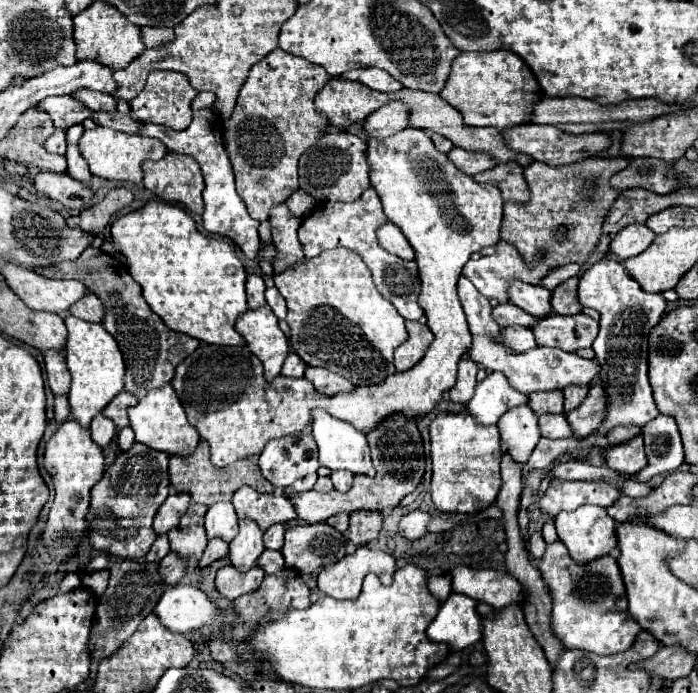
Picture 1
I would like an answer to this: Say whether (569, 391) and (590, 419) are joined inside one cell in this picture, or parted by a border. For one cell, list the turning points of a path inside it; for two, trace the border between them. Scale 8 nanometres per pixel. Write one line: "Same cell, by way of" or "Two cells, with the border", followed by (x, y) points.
Two cells, with the border (564, 413), (569, 412), (570, 410), (574, 410), (575, 407), (579, 406), (579, 403), (582, 403), (582, 400), (588, 395), (588, 386)

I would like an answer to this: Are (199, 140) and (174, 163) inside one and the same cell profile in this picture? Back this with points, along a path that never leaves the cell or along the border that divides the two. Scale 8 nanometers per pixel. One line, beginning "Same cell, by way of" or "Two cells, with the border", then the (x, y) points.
Two cells, with the border (169, 151), (193, 156), (194, 160), (200, 165), (205, 184), (203, 191), (204, 211), (201, 216)

